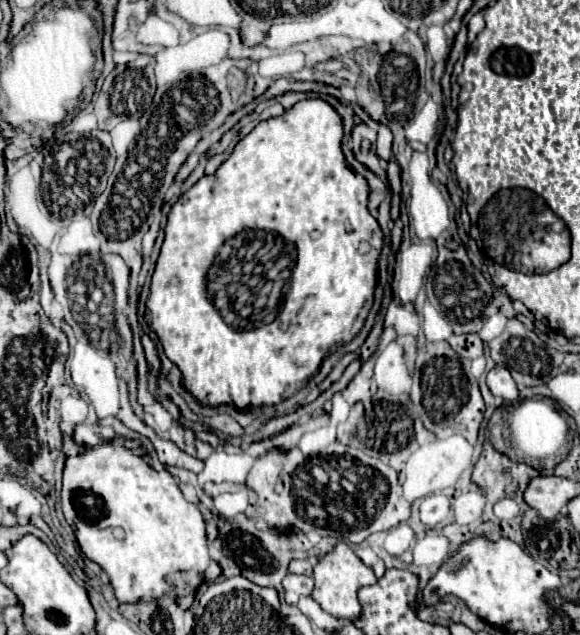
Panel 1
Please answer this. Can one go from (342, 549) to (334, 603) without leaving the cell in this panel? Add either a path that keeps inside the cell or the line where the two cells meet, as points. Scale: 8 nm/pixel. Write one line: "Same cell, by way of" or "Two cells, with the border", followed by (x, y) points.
Same cell, by way of (333, 598)

